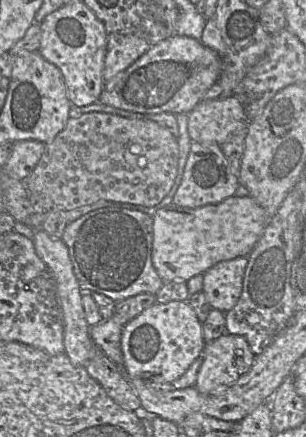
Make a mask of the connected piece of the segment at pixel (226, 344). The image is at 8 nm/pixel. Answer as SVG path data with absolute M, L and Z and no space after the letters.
M227 333L206 343L196 389L203 395L223 392L250 369L255 357L243 336Z

